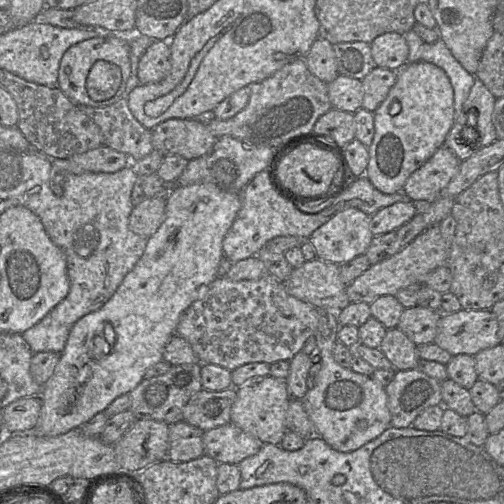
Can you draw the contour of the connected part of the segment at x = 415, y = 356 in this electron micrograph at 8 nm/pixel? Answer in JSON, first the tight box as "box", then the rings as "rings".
{"box":[379,328,420,371],"rings":[[[398,328],[387,329],[379,349],[397,371],[416,369],[420,360],[418,346]]]}

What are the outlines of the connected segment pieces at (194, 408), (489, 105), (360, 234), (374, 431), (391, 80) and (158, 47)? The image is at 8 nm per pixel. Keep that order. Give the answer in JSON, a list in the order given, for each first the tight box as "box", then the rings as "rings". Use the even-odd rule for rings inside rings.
[{"box":[183,387,237,432],"rings":[[[237,387],[222,391],[202,389],[195,393],[183,408],[183,421],[204,432],[231,422],[236,389]]]},{"box":[456,78,497,147],"rings":[[[475,78],[469,95],[456,119],[457,123],[477,130],[482,147],[491,144],[497,139],[496,130],[492,122],[495,100],[496,97],[483,82]]]},{"box":[308,208,374,265],"rings":[[[348,208],[333,216],[308,238],[317,252],[317,258],[337,265],[365,255],[374,237],[370,230],[371,216],[357,208]]]},{"box":[301,308,391,452],"rings":[[[317,308],[318,326],[314,333],[320,355],[320,369],[310,382],[306,395],[301,399],[311,421],[315,435],[339,452],[353,452],[374,440],[391,426],[388,397],[379,382],[340,366],[333,357],[333,347],[338,341],[338,322],[335,311]]]},{"box":[361,66,397,112],"rings":[[[375,66],[361,81],[363,87],[362,108],[374,112],[386,99],[397,80],[397,71]]]},{"box":[139,40,171,85],"rings":[[[154,40],[139,61],[140,85],[164,80],[169,75],[171,68],[171,50],[168,41]]]}]

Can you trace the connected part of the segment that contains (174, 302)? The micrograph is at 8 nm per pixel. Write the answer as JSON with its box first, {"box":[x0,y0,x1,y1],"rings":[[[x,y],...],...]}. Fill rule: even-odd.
{"box":[32,183,241,436],"rings":[[[212,183],[171,187],[165,220],[148,238],[140,260],[102,307],[80,318],[71,328],[54,373],[40,393],[42,409],[32,433],[57,436],[81,427],[94,415],[104,411],[114,399],[130,393],[142,382],[146,371],[163,360],[164,349],[176,335],[181,315],[193,302],[204,296],[207,287],[218,277],[218,267],[224,256],[223,239],[241,206],[240,193],[223,190]],[[106,324],[111,324],[115,332],[114,347],[109,355],[104,355],[104,350],[93,341],[94,337],[103,335]]]}

